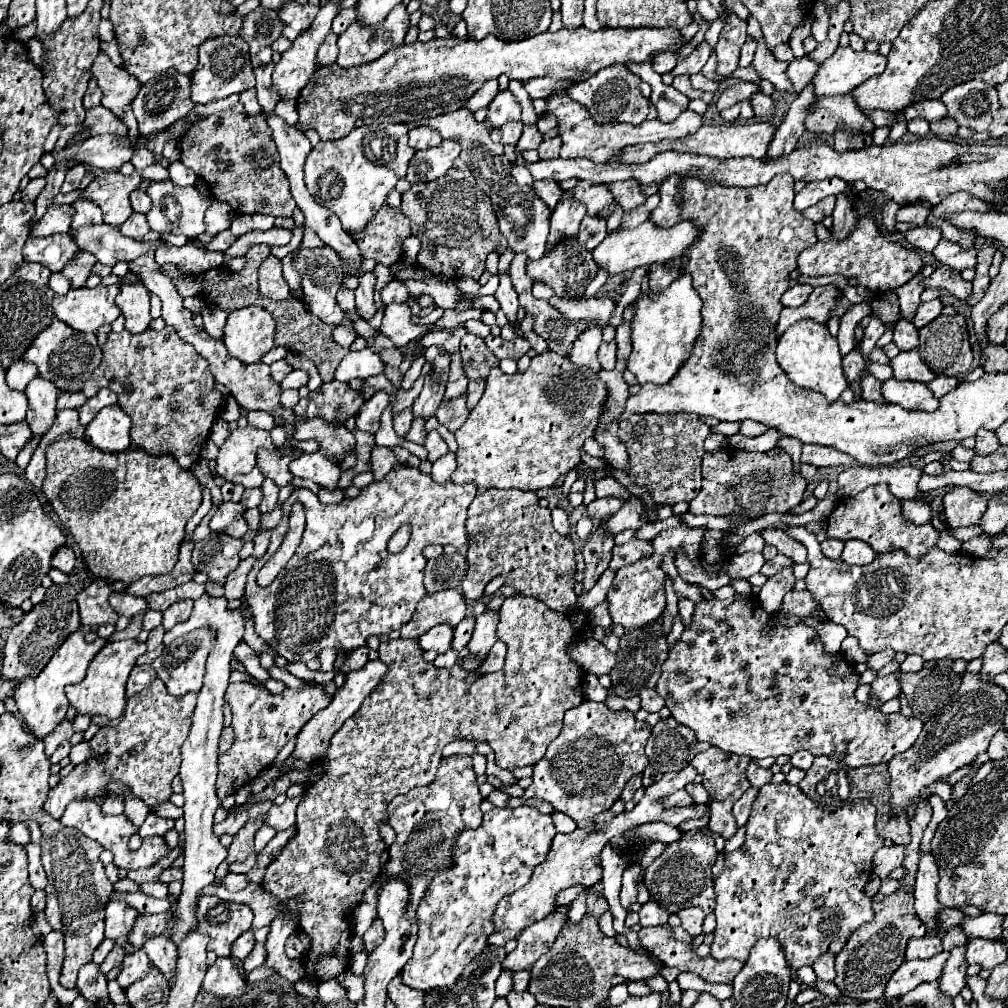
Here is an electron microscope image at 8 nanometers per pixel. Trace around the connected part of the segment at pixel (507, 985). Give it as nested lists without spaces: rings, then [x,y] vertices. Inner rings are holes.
[[[502,969],[500,977],[496,981],[496,995],[504,997],[504,995],[508,995],[512,991],[512,987],[514,987],[514,971]]]

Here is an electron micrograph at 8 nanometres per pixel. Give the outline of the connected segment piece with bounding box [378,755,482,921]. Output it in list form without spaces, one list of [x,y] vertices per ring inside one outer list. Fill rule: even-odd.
[[[452,755],[442,759],[434,783],[398,795],[388,805],[388,823],[392,827],[414,827],[414,831],[406,837],[402,835],[404,831],[400,831],[398,841],[394,841],[388,847],[390,859],[382,865],[378,889],[382,889],[390,879],[402,879],[410,891],[406,917],[416,921],[418,919],[416,909],[424,897],[424,891],[440,871],[452,867],[450,847],[454,845],[456,837],[464,829],[480,827],[480,821],[482,821],[480,791],[472,769],[472,759],[468,755]]]

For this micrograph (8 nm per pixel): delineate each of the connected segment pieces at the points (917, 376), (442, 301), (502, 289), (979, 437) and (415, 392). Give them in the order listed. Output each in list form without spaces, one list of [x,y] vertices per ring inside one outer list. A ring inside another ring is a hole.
[[[910,349],[910,351],[902,351],[900,355],[896,355],[890,361],[892,369],[894,369],[894,377],[900,381],[922,381],[922,383],[930,383],[936,375],[924,365],[924,361],[920,359],[918,349]]]
[[[434,277],[434,279],[428,279],[426,283],[415,280],[406,280],[402,283],[409,289],[410,296],[413,299],[413,306],[411,307],[411,309],[413,308],[413,315],[418,315],[416,300],[422,294],[430,295],[434,299],[434,303],[442,309],[452,309],[456,305],[458,293],[456,293],[456,285],[454,285],[452,279],[444,281],[444,277]]]
[[[508,271],[506,273],[498,273],[498,277],[500,277],[500,285],[498,285],[494,297],[498,299],[500,309],[506,313],[508,321],[514,325],[516,311],[518,311],[518,295],[516,295],[512,283],[510,283],[510,273]]]
[[[980,429],[980,431],[976,433],[976,447],[974,447],[976,453],[988,455],[988,453],[996,451],[996,447],[1000,447],[1000,443],[998,443],[994,431],[990,431],[990,429]]]
[[[426,362],[423,365],[421,377],[414,381],[412,389],[410,389],[410,391],[404,391],[404,389],[400,389],[400,391],[398,391],[398,395],[396,395],[394,403],[392,403],[392,415],[398,415],[398,413],[402,413],[404,409],[410,409],[410,407],[412,407],[414,399],[416,399],[416,397],[420,395],[420,391],[422,391],[424,376],[430,371],[430,369],[431,364]]]

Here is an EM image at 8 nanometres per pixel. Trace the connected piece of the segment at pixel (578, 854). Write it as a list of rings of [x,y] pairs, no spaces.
[[[692,765],[684,767],[682,771],[678,773],[664,773],[662,779],[650,787],[646,787],[644,791],[644,797],[636,803],[636,807],[628,813],[620,813],[616,815],[612,821],[608,823],[602,823],[602,825],[596,825],[596,827],[586,827],[586,829],[576,829],[568,835],[562,835],[558,833],[550,845],[550,851],[546,855],[546,861],[542,861],[540,865],[534,867],[532,871],[532,877],[530,881],[520,887],[518,891],[514,891],[512,895],[504,897],[494,915],[492,915],[492,923],[494,923],[494,933],[488,937],[490,943],[496,943],[496,945],[506,945],[506,941],[514,939],[524,927],[544,919],[544,915],[548,915],[552,909],[554,909],[554,903],[556,903],[556,897],[560,891],[564,891],[566,887],[572,887],[576,883],[584,883],[586,887],[594,885],[600,877],[602,877],[602,867],[600,867],[600,851],[602,847],[616,835],[636,827],[636,825],[642,825],[642,823],[650,823],[650,821],[664,821],[668,825],[682,825],[686,823],[688,819],[702,819],[702,817],[710,817],[710,807],[708,805],[692,805],[692,807],[674,807],[674,809],[664,809],[660,807],[660,799],[672,791],[678,791],[678,789],[684,789],[688,783],[694,781],[696,777],[696,769]]]

